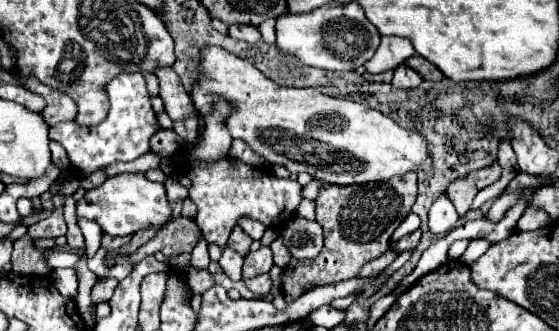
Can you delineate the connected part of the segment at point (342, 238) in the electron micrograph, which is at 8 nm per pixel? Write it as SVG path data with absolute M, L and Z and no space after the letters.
M405 173L391 177L389 181L377 181L371 185L327 185L321 189L315 221L323 227L325 245L323 251L311 261L291 259L283 271L283 297L293 303L301 297L305 285L331 285L357 277L365 263L381 257L389 249L389 241L399 223L407 217L417 197L417 175Z

